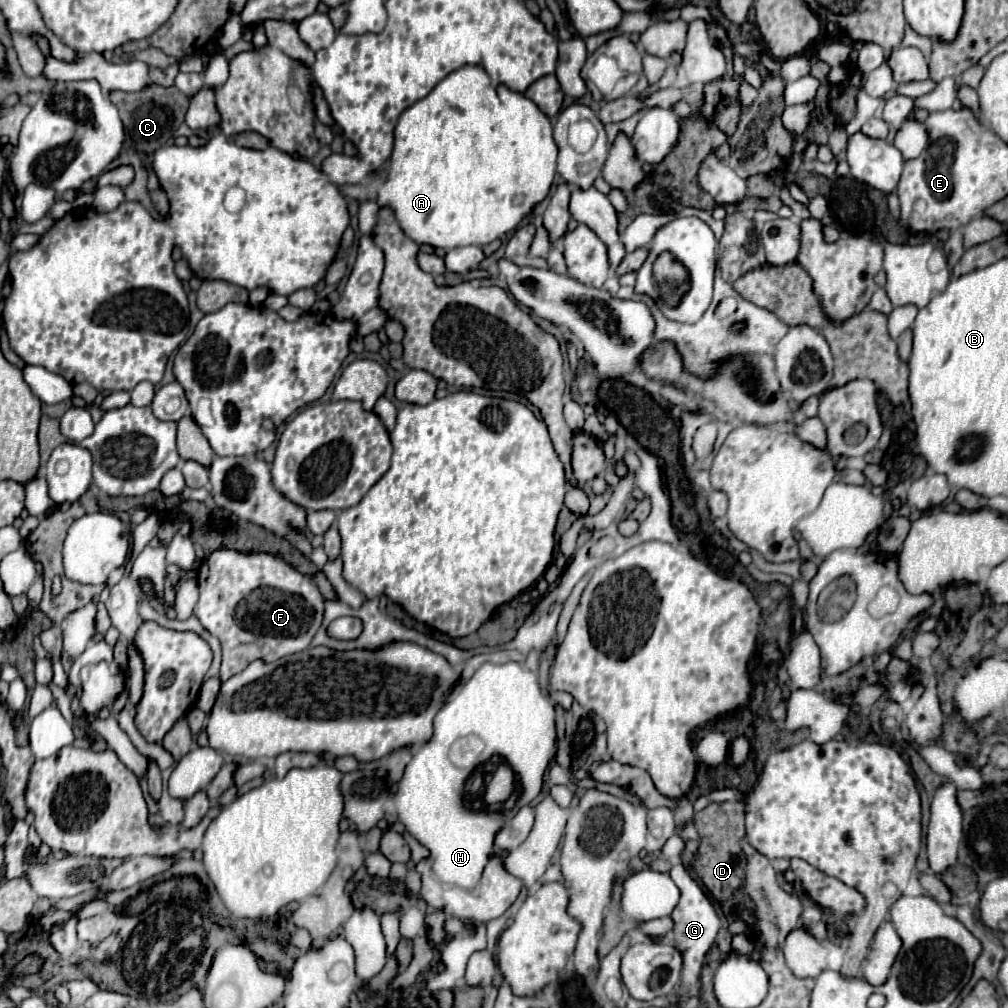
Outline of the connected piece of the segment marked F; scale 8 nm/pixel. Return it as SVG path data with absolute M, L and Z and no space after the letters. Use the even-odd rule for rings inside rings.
M232 549L214 551L202 561L196 581L200 597L194 607L194 615L222 643L222 681L240 673L254 659L270 663L286 653L308 647L322 623L324 597L312 579L268 553L244 555ZM268 587L274 589L274 595L270 595Z

